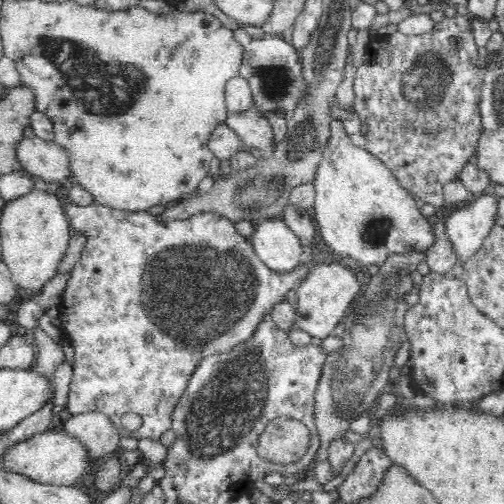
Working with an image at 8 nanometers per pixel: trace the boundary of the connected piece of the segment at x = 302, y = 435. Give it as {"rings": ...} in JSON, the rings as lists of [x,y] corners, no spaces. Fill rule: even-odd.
{"rings":[[[278,416],[266,422],[254,453],[261,460],[286,465],[301,459],[311,447],[311,432],[299,419]]]}

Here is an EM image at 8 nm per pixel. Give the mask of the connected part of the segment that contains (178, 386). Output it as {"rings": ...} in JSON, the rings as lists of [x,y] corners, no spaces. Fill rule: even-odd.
{"rings":[[[65,196],[63,199],[65,214],[69,219],[71,228],[76,231],[86,231],[87,246],[81,252],[80,260],[71,270],[70,282],[66,287],[62,304],[59,307],[61,319],[60,330],[65,334],[66,339],[73,345],[75,350],[75,363],[73,364],[73,375],[69,385],[68,412],[73,415],[83,412],[103,412],[107,414],[116,425],[120,436],[124,438],[151,438],[159,440],[160,436],[172,426],[173,410],[183,399],[186,387],[191,376],[198,370],[198,365],[209,356],[228,355],[238,345],[253,338],[257,328],[264,322],[266,317],[270,317],[271,312],[282,302],[287,302],[286,295],[290,290],[296,290],[297,285],[309,275],[310,270],[316,264],[304,262],[296,264],[288,271],[278,271],[268,268],[253,249],[253,245],[246,240],[238,239],[232,231],[233,224],[230,220],[219,218],[212,214],[201,214],[188,218],[187,220],[157,221],[156,217],[151,217],[147,212],[126,211],[112,208],[111,206],[92,203],[88,206],[76,204],[74,200]],[[126,412],[136,412],[142,418],[140,429],[128,431],[120,423],[120,418]]]}

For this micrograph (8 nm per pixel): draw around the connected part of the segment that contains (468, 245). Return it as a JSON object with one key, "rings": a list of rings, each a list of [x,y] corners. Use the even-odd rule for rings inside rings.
{"rings":[[[474,196],[470,204],[452,212],[445,218],[446,229],[461,262],[466,261],[480,248],[482,239],[490,234],[498,218],[498,196]]]}

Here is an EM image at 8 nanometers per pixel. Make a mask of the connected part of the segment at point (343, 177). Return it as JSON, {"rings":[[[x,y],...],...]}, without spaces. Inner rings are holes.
{"rings":[[[338,116],[332,118],[331,131],[328,148],[322,152],[318,174],[313,182],[316,186],[314,218],[326,244],[341,257],[348,256],[362,266],[380,267],[388,263],[392,256],[428,251],[433,246],[436,236],[432,224],[420,210],[421,203],[402,188],[394,174],[378,158],[366,149],[352,145],[349,132]]]}

